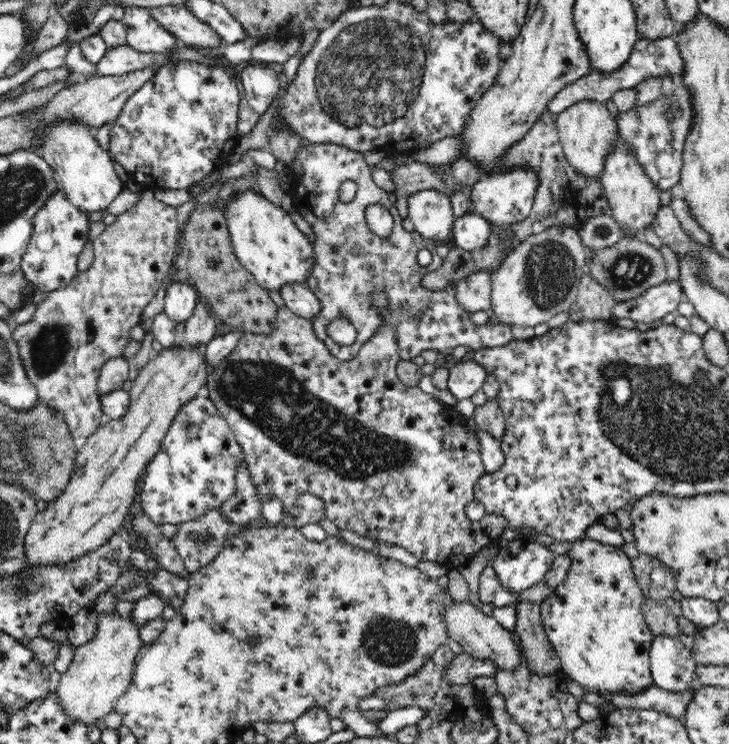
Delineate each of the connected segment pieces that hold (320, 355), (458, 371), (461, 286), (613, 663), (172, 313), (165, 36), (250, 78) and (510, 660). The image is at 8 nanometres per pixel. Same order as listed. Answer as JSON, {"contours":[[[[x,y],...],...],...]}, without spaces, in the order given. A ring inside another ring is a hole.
{"contours":[[[[284,305],[276,310],[276,322],[270,334],[252,334],[242,331],[238,347],[220,364],[216,364],[214,370],[208,374],[208,396],[216,406],[218,415],[224,418],[234,431],[245,454],[245,462],[250,471],[252,483],[256,487],[256,495],[261,501],[268,496],[280,498],[283,500],[283,512],[290,512],[298,496],[315,495],[325,504],[325,517],[339,530],[353,530],[366,538],[402,546],[419,561],[430,560],[430,562],[449,566],[459,559],[462,564],[466,564],[481,548],[490,546],[492,540],[498,540],[503,536],[502,532],[509,528],[508,521],[498,516],[486,515],[478,521],[472,521],[466,517],[464,508],[468,502],[474,500],[474,486],[480,477],[486,474],[479,449],[479,438],[463,426],[460,415],[453,407],[440,403],[434,395],[423,392],[419,387],[406,386],[399,380],[396,365],[401,359],[396,336],[396,327],[382,322],[373,337],[370,337],[360,348],[358,356],[343,362],[331,354],[329,348],[316,336],[310,319],[294,314]]],[[[474,360],[458,363],[450,368],[447,388],[456,400],[464,400],[481,390],[486,378],[488,378],[488,371]]],[[[476,271],[455,283],[458,305],[473,313],[491,307],[492,281],[488,271]]],[[[600,538],[578,539],[567,554],[572,559],[567,576],[540,605],[543,630],[559,656],[563,670],[588,692],[626,695],[642,692],[653,684],[649,650],[655,636],[641,611],[647,598],[636,580],[631,560],[621,547],[606,544]]],[[[175,280],[166,291],[163,311],[175,323],[185,322],[192,316],[197,302],[200,300],[199,292],[187,282]]],[[[127,7],[122,25],[126,29],[127,45],[144,53],[164,53],[179,44],[177,38],[164,30],[150,15],[150,8]]],[[[248,65],[241,71],[240,80],[249,105],[262,115],[278,94],[278,74],[270,67]]],[[[446,602],[445,622],[448,636],[463,646],[463,652],[480,660],[491,660],[499,670],[514,672],[520,664],[520,646],[512,639],[512,631],[504,629],[493,616],[486,616],[481,609],[469,602]]]]}

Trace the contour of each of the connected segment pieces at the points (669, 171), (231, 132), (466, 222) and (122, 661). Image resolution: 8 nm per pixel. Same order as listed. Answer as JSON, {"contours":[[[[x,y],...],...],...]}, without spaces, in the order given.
{"contours":[[[[678,72],[674,76],[652,76],[644,82],[636,84],[636,112],[638,120],[638,132],[634,134],[632,124],[628,124],[628,114],[619,113],[615,118],[617,131],[627,148],[630,148],[638,163],[642,165],[644,173],[650,177],[658,190],[670,190],[680,181],[683,165],[683,148],[686,137],[691,131],[693,121],[693,108],[691,97],[687,88],[682,84],[683,73]]],[[[191,60],[166,62],[128,100],[110,127],[110,158],[131,174],[140,190],[188,188],[209,180],[214,170],[229,164],[241,137],[237,133],[240,92],[223,67]]],[[[469,210],[456,218],[451,232],[452,237],[449,243],[462,247],[462,250],[478,250],[488,244],[490,223]]],[[[116,610],[99,614],[94,638],[75,647],[72,662],[68,670],[61,673],[54,691],[66,715],[87,725],[112,712],[114,703],[130,686],[135,660],[144,645],[140,629],[132,618],[122,618]]]]}

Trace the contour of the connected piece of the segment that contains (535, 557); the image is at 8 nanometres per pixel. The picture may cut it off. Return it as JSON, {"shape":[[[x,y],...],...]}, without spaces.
{"shape":[[[522,536],[504,543],[491,564],[502,587],[520,594],[544,581],[554,557],[548,547]]]}

